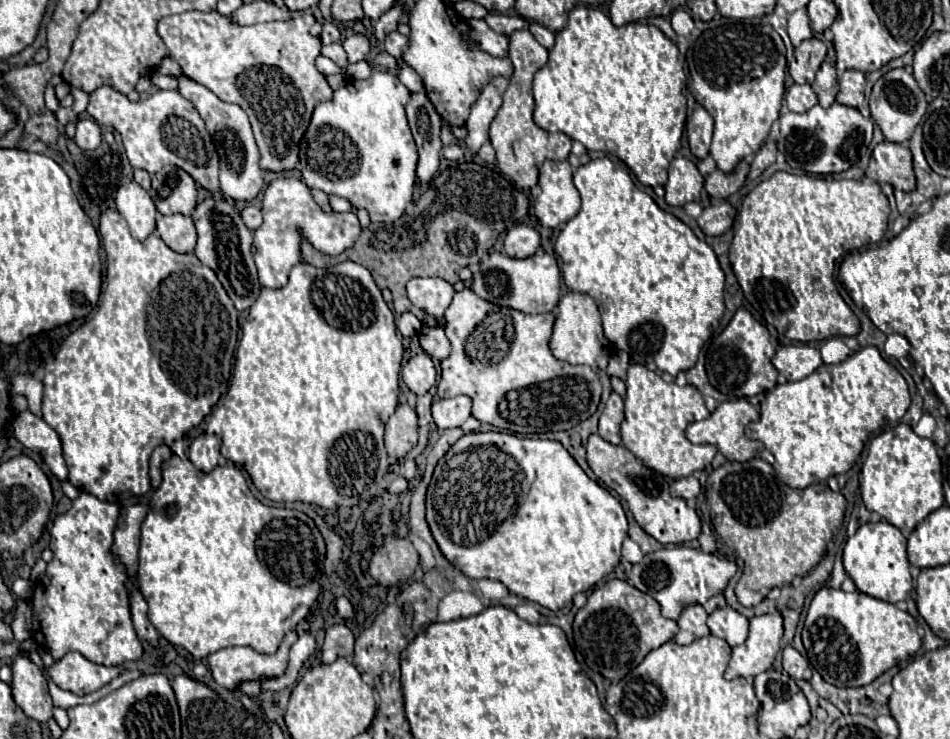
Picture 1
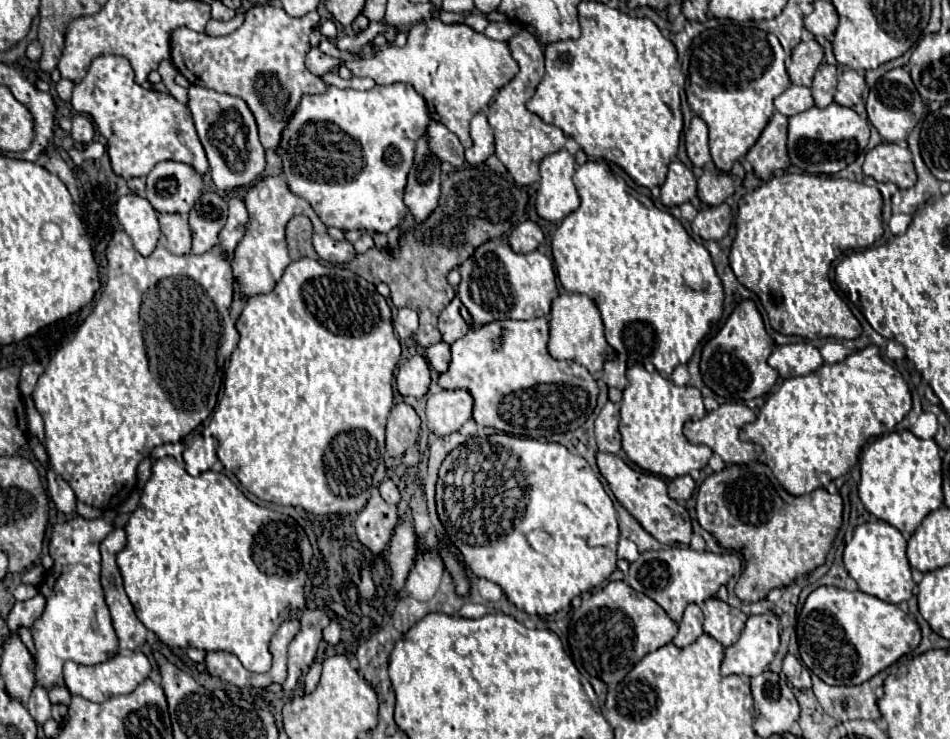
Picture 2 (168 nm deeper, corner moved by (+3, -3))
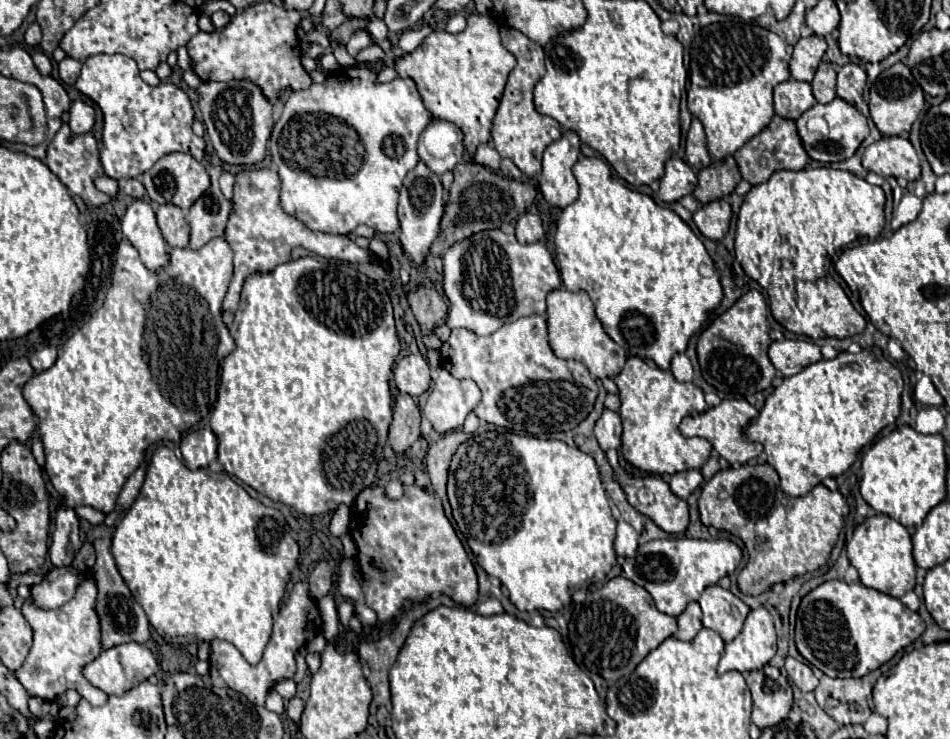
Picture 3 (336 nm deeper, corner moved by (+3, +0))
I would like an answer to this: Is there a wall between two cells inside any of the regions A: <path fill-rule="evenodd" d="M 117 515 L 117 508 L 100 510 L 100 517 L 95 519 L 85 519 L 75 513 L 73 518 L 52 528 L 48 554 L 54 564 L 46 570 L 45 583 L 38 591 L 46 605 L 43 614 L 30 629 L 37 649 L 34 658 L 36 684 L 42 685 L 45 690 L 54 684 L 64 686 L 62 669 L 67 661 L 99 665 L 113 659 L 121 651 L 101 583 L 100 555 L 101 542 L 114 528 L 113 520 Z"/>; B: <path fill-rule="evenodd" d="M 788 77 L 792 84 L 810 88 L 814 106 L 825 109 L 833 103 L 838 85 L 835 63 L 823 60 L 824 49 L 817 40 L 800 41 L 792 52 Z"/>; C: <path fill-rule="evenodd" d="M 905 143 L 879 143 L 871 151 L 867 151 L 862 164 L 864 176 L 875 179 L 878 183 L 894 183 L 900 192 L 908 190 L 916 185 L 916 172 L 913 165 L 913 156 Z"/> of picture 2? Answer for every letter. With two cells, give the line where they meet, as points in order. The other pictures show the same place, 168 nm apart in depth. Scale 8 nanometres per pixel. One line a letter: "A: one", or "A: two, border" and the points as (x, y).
A: one
B: two, border (823, 61), (816, 67), (810, 87)
C: one

